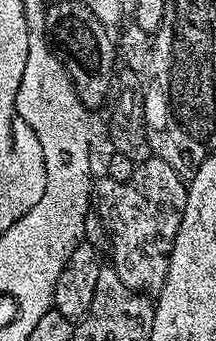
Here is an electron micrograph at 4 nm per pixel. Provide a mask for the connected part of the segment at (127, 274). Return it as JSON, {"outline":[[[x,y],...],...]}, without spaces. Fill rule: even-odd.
{"outline":[[[152,156],[138,163],[133,176],[124,183],[106,176],[96,177],[93,182],[93,214],[107,229],[110,265],[125,285],[148,296],[162,288],[169,268],[171,249],[177,236],[173,218],[171,222],[171,210],[182,212],[185,208],[188,183],[179,178],[182,178],[180,171]]]}

